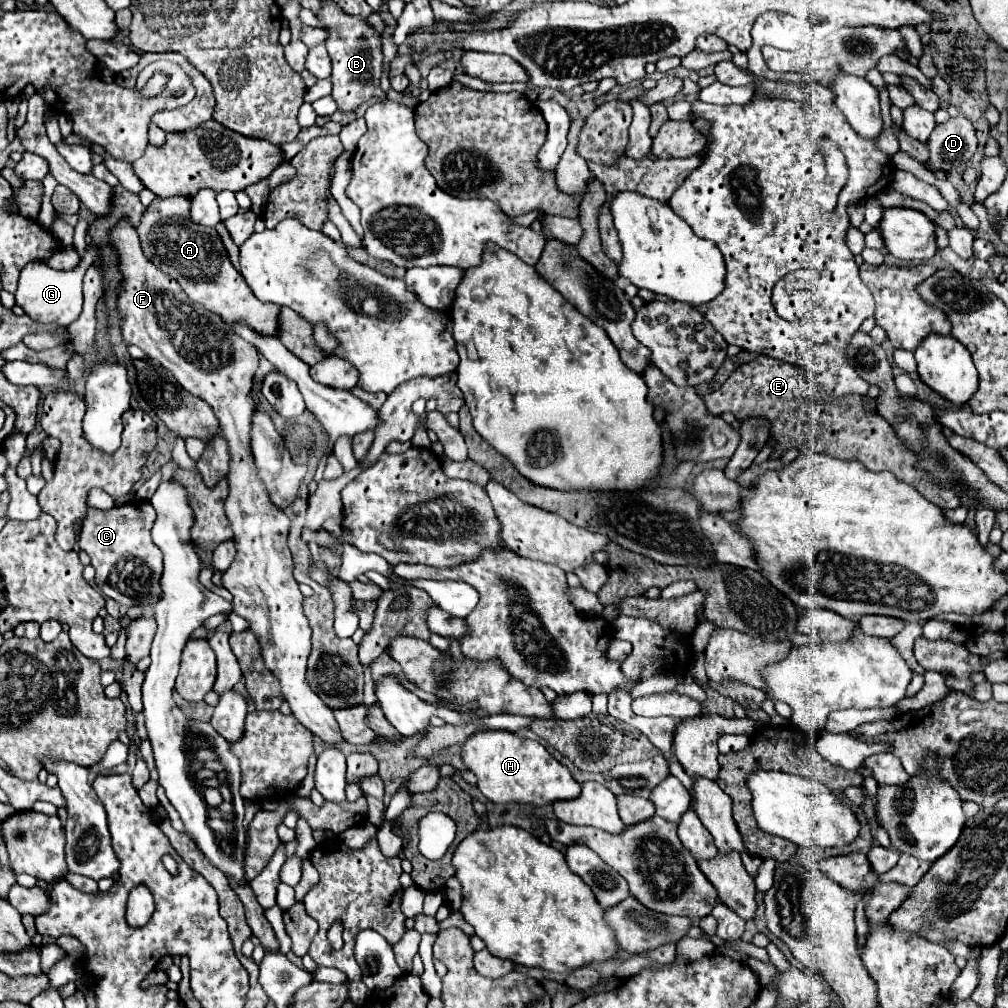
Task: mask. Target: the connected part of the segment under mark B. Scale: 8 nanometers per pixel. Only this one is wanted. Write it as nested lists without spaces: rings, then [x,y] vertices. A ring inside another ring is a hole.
[[[322,1],[322,9],[318,17],[328,25],[328,41],[326,49],[332,59],[332,97],[338,103],[340,111],[354,111],[364,101],[372,97],[380,97],[380,75],[382,75],[382,43],[380,35],[352,15],[346,15],[338,3]]]

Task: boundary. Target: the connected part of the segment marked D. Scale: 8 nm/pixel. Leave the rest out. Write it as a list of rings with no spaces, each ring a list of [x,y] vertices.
[[[962,115],[952,117],[946,123],[936,125],[936,129],[932,131],[928,143],[930,149],[928,167],[936,167],[944,171],[960,169],[970,161],[976,147],[978,147],[978,139],[974,125]]]

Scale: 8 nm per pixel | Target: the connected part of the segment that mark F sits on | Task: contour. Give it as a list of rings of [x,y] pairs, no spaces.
[[[120,221],[116,225],[112,239],[122,257],[120,271],[124,275],[124,283],[118,307],[124,321],[124,341],[146,351],[174,375],[182,389],[206,401],[220,421],[220,435],[230,445],[232,463],[228,475],[230,495],[226,499],[226,515],[234,531],[236,557],[222,575],[222,585],[234,597],[234,613],[250,621],[250,631],[262,645],[264,663],[278,677],[282,693],[292,707],[292,715],[326,745],[338,745],[344,737],[332,709],[326,707],[306,683],[306,661],[310,655],[312,631],[308,627],[308,619],[302,615],[302,593],[292,575],[292,553],[286,543],[290,519],[270,501],[250,451],[250,427],[254,413],[250,391],[258,369],[258,349],[252,343],[242,341],[242,337],[236,335],[234,329],[218,315],[206,311],[200,303],[190,301],[170,275],[154,267],[142,253],[138,233],[128,221]]]

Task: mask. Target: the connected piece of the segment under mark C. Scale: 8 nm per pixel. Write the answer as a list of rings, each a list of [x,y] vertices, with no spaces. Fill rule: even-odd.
[[[132,501],[106,511],[90,509],[82,521],[78,547],[90,555],[90,565],[96,569],[94,585],[120,605],[150,605],[160,599],[162,551],[150,537],[154,517],[154,507],[148,501]]]

